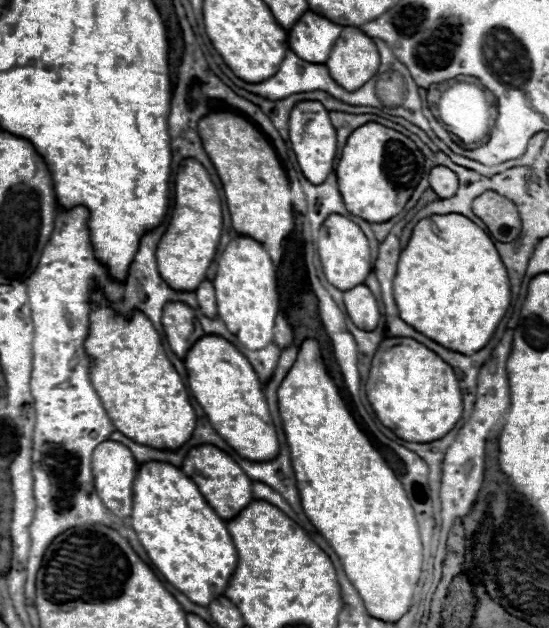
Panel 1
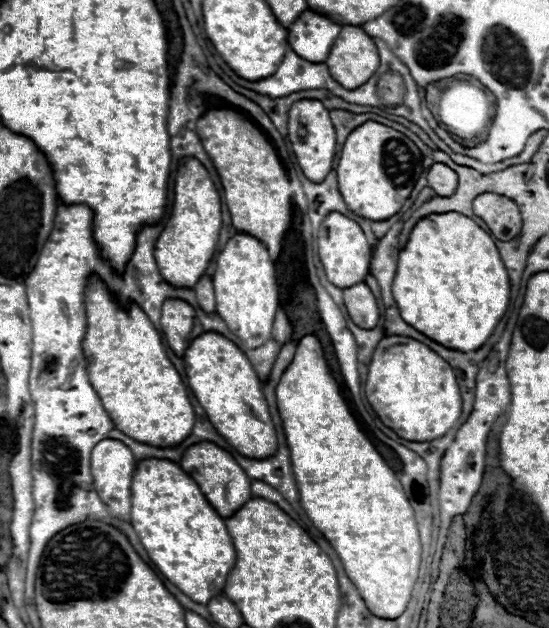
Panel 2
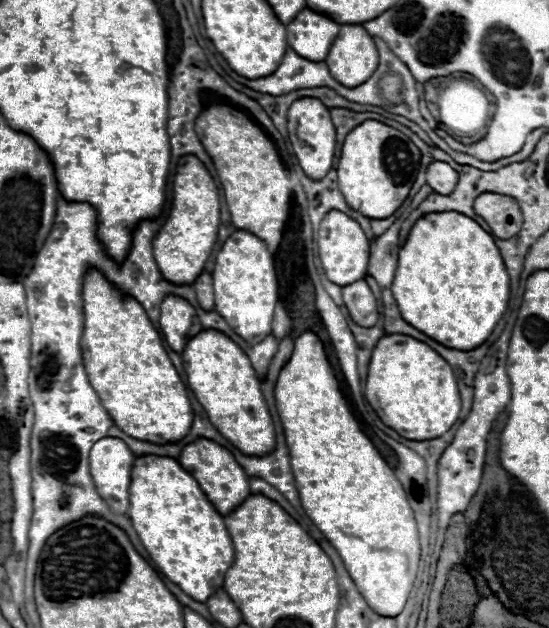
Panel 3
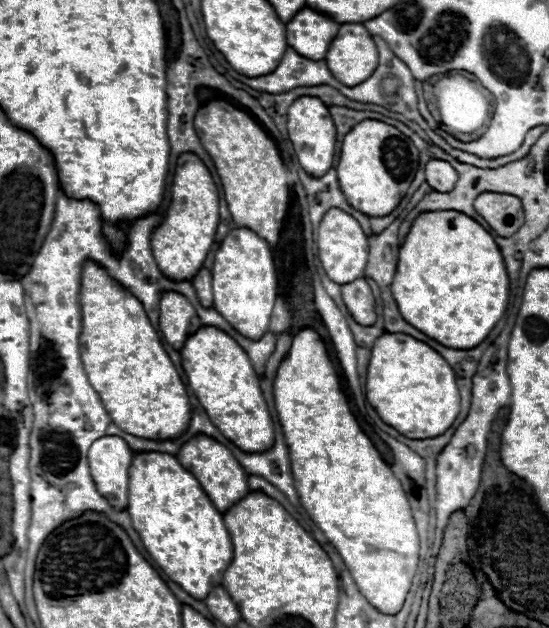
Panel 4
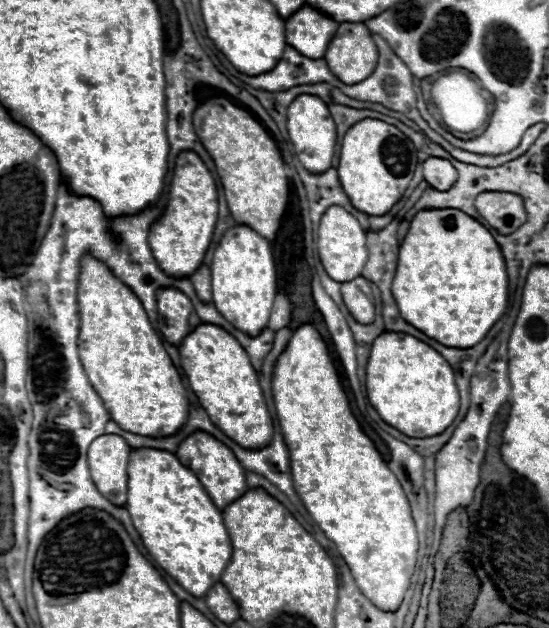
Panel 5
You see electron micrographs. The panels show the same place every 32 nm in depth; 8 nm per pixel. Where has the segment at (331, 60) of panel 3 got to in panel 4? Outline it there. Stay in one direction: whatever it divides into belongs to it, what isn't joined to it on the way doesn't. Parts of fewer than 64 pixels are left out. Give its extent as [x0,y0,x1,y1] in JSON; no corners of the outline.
[326,24,378,86]

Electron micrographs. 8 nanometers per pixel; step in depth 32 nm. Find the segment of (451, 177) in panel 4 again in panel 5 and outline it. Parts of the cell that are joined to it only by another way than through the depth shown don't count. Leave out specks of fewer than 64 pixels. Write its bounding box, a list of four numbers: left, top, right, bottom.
[424,158,458,192]

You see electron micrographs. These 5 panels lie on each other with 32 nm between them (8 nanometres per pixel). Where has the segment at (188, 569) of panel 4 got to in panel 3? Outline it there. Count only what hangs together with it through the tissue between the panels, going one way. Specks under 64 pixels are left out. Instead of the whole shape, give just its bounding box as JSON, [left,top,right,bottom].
[130,456,234,602]

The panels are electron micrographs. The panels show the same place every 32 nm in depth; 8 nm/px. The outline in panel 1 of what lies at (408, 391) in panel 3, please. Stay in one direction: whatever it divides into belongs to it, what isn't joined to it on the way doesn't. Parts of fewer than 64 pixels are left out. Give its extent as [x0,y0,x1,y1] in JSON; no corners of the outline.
[366,338,464,444]

